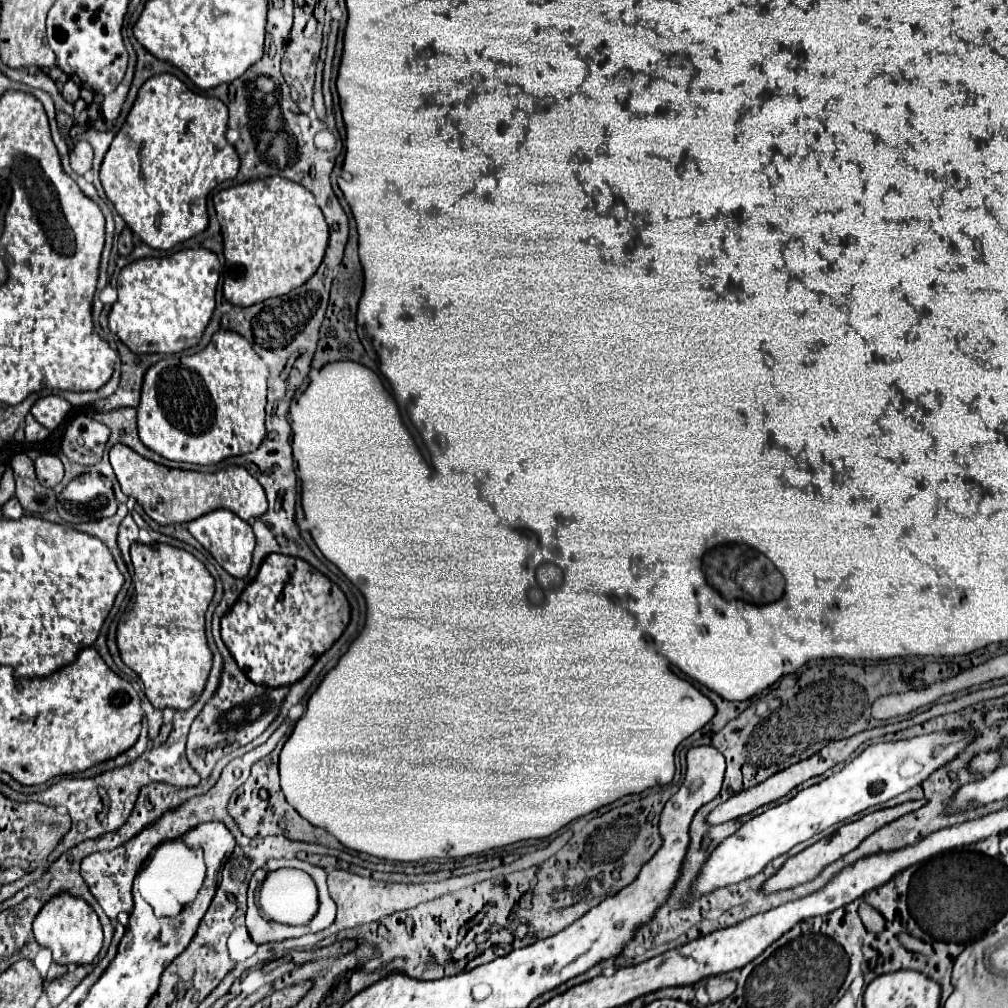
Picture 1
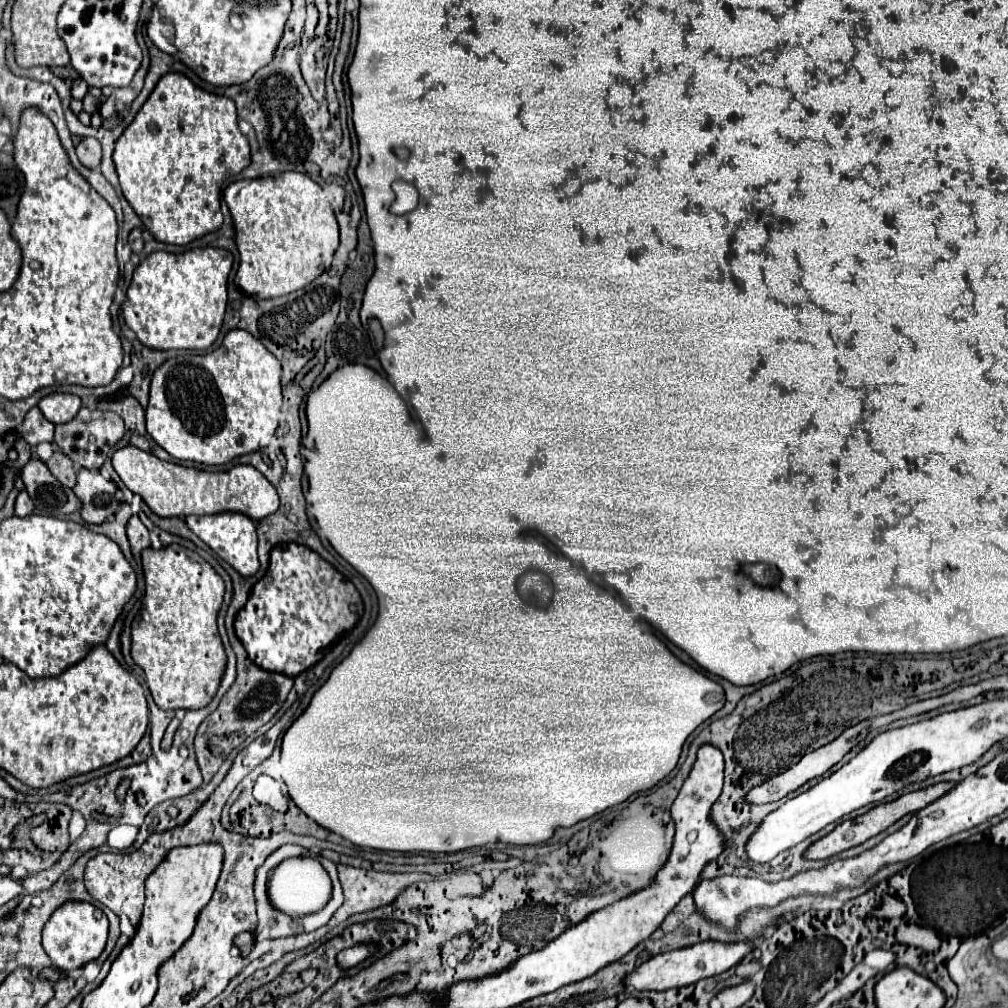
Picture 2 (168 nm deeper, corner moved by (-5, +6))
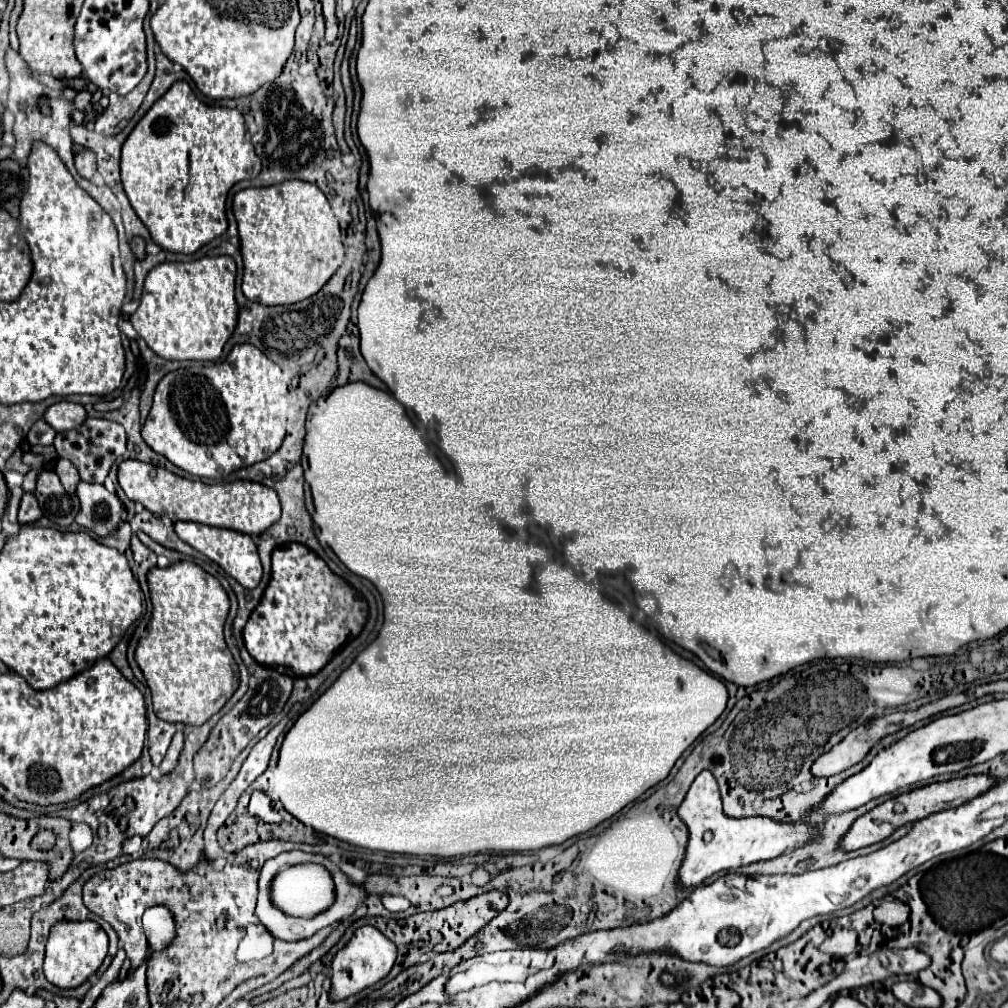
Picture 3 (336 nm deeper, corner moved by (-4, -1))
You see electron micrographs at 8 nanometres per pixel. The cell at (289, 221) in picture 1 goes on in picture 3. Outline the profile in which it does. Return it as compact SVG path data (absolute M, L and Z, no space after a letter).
M285 181L273 187L243 189L233 197L233 213L239 223L241 255L245 263L243 293L249 301L261 305L291 305L315 295L341 267L345 247L341 241L339 223L331 211L331 205L317 185L307 181Z

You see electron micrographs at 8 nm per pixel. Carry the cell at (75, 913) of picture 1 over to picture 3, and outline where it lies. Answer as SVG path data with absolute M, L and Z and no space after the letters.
M63 921L51 929L45 955L45 979L59 989L75 989L85 983L107 957L107 933L95 921Z

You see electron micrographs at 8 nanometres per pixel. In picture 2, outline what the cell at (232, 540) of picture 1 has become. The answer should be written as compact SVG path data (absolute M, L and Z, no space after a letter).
M220 512L220 514L204 514L204 516L188 516L186 518L188 528L200 538L204 540L224 562L228 562L234 570L238 570L244 576L252 576L258 570L258 554L256 554L256 546L258 546L258 538L256 538L256 526L254 522L240 514L240 512Z

